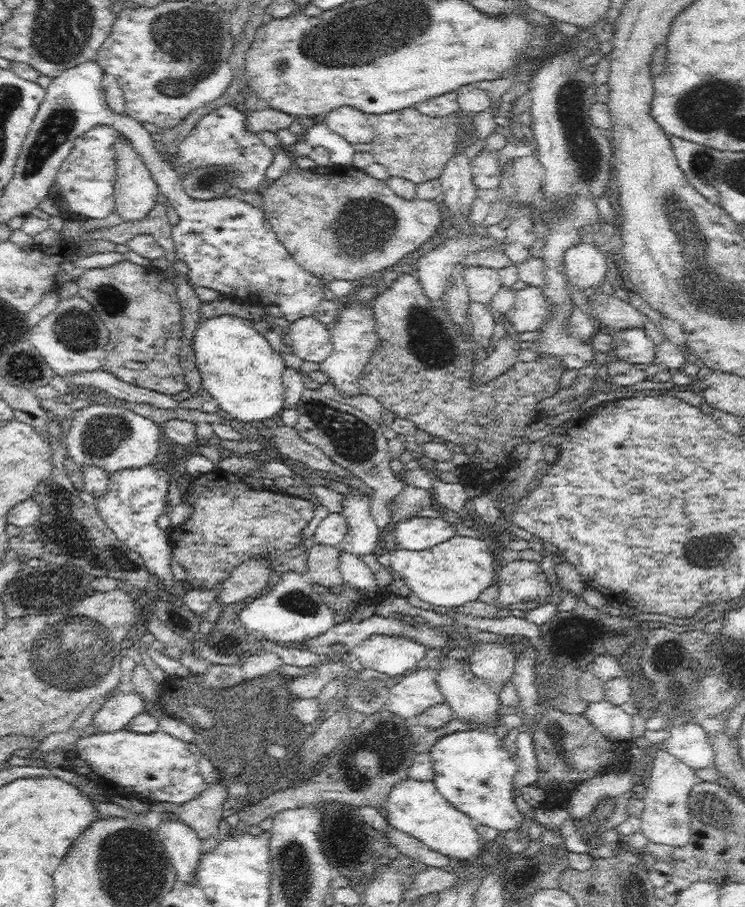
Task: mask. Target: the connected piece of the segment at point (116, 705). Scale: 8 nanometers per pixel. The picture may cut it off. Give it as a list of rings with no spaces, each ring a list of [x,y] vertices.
[[[136,691],[116,693],[112,698],[97,704],[98,710],[92,718],[92,725],[98,733],[116,732],[140,713],[144,713],[144,696]]]

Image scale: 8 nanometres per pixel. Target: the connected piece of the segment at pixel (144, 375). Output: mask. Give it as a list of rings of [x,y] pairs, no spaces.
[[[124,258],[106,268],[87,270],[76,281],[78,295],[92,304],[110,330],[104,371],[130,384],[167,395],[187,388],[179,363],[183,316],[172,274]]]

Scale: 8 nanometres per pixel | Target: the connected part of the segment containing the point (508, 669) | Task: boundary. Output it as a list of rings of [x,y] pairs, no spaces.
[[[498,643],[479,644],[470,654],[468,661],[472,673],[486,682],[492,680],[494,684],[502,686],[502,684],[508,683],[514,675],[515,653]]]

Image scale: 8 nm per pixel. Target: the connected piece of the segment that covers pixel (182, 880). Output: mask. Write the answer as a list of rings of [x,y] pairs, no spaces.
[[[177,817],[164,820],[157,826],[156,831],[164,845],[171,867],[176,871],[178,885],[193,884],[201,855],[202,839],[196,835],[194,829]]]

